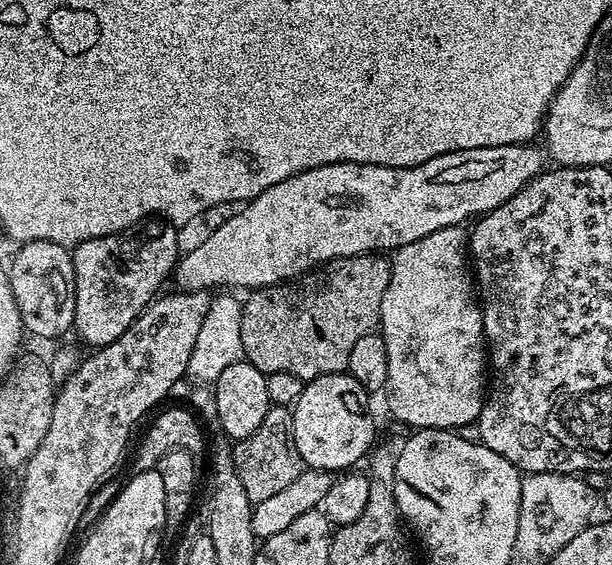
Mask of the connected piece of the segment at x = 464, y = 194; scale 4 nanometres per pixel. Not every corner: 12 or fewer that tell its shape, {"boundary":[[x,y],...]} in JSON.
{"boundary":[[533,144],[323,164],[178,257],[182,291],[262,290],[511,200]]}

